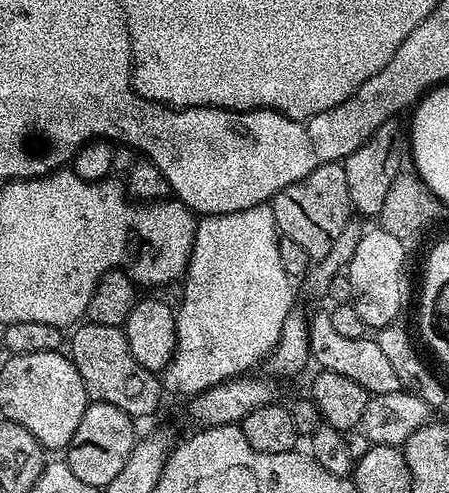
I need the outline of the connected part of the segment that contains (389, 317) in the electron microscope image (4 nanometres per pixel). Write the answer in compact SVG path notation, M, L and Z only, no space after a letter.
M379 226L361 231L358 246L350 258L346 273L350 280L351 303L354 310L362 317L365 329L379 330L387 324L397 323L400 307L406 304L402 294L402 278L406 275L404 268L405 241L394 234L388 234Z

